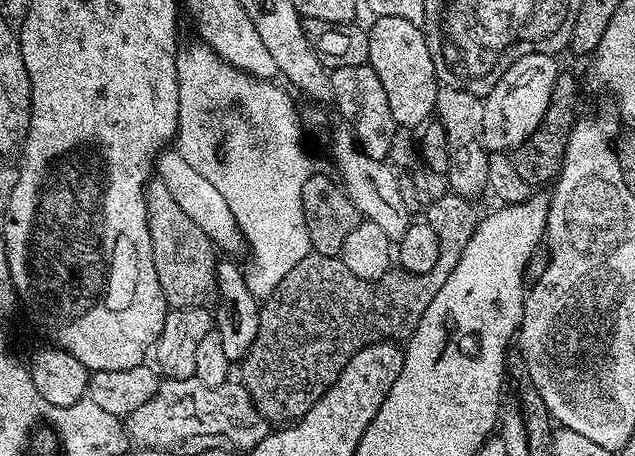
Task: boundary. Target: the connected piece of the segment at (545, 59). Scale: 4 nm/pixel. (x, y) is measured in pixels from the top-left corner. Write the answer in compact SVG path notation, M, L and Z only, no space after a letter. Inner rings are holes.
M530 52L524 59L511 60L499 75L498 82L489 86L484 97L482 143L490 153L514 150L540 127L544 113L552 103L552 87L556 87L560 72L560 66L554 60L549 53Z

